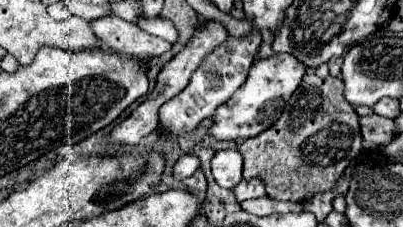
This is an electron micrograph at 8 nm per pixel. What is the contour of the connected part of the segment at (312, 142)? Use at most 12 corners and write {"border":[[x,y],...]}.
{"border":[[307,73],[239,145],[243,179],[301,203],[361,147],[339,77]]}

